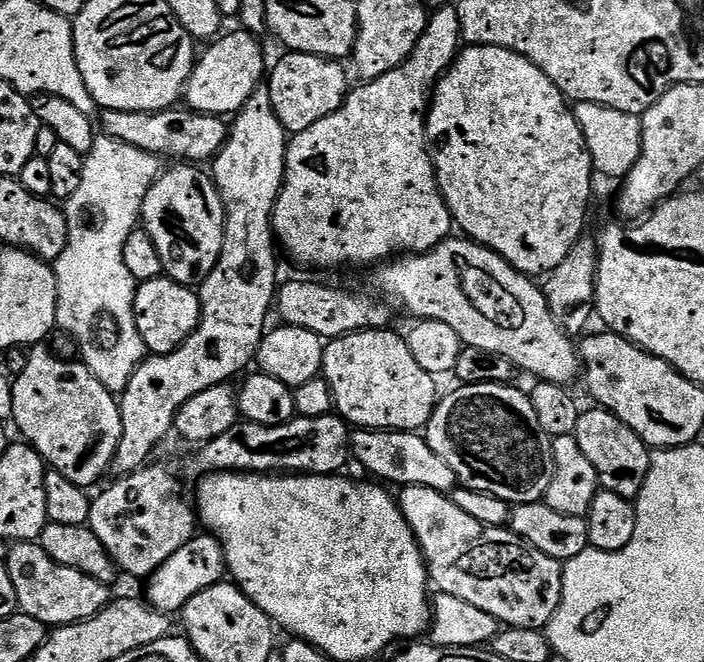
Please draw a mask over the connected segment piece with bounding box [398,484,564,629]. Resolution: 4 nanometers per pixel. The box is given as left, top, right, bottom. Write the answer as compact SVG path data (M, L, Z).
M413 484L407 485L401 492L404 493L398 496L400 509L414 530L431 583L439 591L454 594L454 598L462 598L462 602L470 602L470 606L478 606L478 610L486 610L486 614L510 628L543 629L548 625L562 598L564 569L561 561L542 554L542 550L530 546L507 527L492 528L476 521L465 510L458 508L451 495Z

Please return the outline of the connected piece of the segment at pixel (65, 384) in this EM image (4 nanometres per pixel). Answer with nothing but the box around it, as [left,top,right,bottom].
[11,346,122,490]

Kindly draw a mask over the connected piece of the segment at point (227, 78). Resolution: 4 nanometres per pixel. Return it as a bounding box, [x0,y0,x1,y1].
[182,30,266,118]

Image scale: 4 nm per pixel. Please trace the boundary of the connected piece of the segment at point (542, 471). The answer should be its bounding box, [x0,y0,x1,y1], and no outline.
[426,384,554,506]

